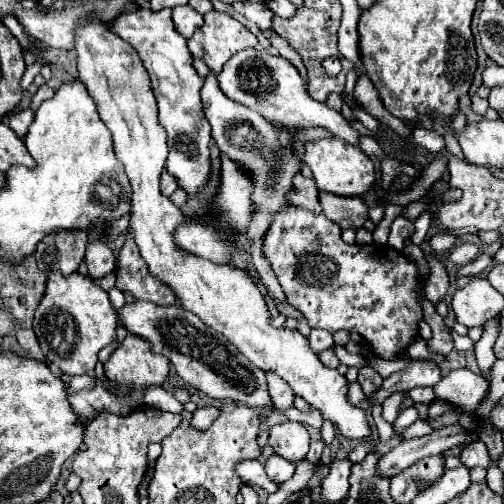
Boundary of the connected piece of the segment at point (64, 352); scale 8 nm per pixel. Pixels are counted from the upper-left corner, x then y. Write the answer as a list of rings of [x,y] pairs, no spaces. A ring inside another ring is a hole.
[[[54,272],[48,276],[44,296],[34,312],[34,332],[46,360],[62,374],[94,374],[98,352],[114,340],[116,326],[118,314],[112,308],[108,294],[98,288],[90,276],[82,276],[78,272],[70,276]]]

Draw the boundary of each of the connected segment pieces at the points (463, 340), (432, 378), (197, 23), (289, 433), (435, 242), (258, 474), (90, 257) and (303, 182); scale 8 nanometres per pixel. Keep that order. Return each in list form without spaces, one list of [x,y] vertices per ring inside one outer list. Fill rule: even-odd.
[[[449,329],[451,336],[454,339],[454,347],[457,350],[469,350],[473,349],[475,343],[468,336],[461,336],[457,334],[454,330]]]
[[[416,360],[408,370],[396,372],[390,378],[386,378],[376,392],[366,396],[366,400],[370,406],[382,404],[396,390],[410,390],[416,386],[434,386],[436,382],[440,382],[440,378],[442,378],[440,368],[434,362]]]
[[[190,4],[186,6],[176,6],[172,10],[172,20],[176,24],[176,30],[184,36],[190,38],[202,24],[204,24],[204,16],[198,14]]]
[[[282,422],[270,428],[268,444],[274,448],[274,454],[280,454],[282,458],[298,464],[306,458],[310,436],[306,426],[298,422]]]
[[[449,234],[435,235],[430,239],[430,246],[434,252],[447,252],[455,244],[456,238]]]
[[[244,460],[244,462],[236,464],[236,476],[240,478],[242,484],[256,484],[256,486],[264,488],[266,492],[276,492],[276,488],[278,488],[266,476],[266,472],[258,460]]]
[[[102,240],[88,242],[84,262],[86,262],[88,274],[92,278],[102,278],[102,276],[106,276],[106,274],[110,274],[114,270],[112,250]]]
[[[296,174],[294,176],[294,184],[292,184],[292,190],[288,192],[288,202],[292,206],[300,206],[300,208],[306,208],[314,214],[320,214],[322,208],[320,208],[320,202],[318,202],[318,188],[316,188],[316,182],[314,178],[304,178],[302,174]]]

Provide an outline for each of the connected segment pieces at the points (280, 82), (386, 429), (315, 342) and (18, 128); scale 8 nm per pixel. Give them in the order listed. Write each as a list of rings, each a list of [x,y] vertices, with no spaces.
[[[248,48],[248,50],[234,54],[224,64],[222,72],[216,78],[218,78],[220,90],[228,98],[234,98],[234,102],[248,106],[250,110],[256,110],[258,114],[262,114],[262,118],[266,118],[272,124],[280,124],[286,128],[288,126],[290,128],[322,126],[322,128],[328,128],[340,140],[354,144],[354,146],[358,144],[358,132],[348,126],[348,122],[344,120],[344,116],[340,112],[328,108],[328,104],[324,104],[324,102],[316,102],[314,98],[310,98],[310,94],[306,92],[304,78],[296,70],[296,66],[282,56],[270,56],[262,50]]]
[[[376,406],[376,410],[372,412],[372,416],[374,416],[374,422],[376,422],[376,430],[378,430],[380,440],[384,440],[384,442],[390,440],[390,436],[394,436],[394,430],[392,430],[392,426],[388,422],[384,422],[380,418],[380,406]]]
[[[312,330],[310,346],[316,354],[322,352],[322,350],[328,350],[332,344],[334,344],[334,340],[332,340],[332,334],[328,330]]]
[[[28,108],[28,110],[22,110],[18,114],[12,114],[10,116],[10,128],[20,136],[24,138],[26,132],[28,132],[28,126],[32,124],[32,118],[34,118],[34,112]]]

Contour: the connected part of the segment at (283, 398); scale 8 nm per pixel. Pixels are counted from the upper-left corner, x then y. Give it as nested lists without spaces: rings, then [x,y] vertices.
[[[266,372],[266,380],[268,380],[268,390],[270,390],[270,396],[272,396],[274,406],[280,408],[280,410],[290,408],[292,402],[294,402],[294,392],[292,392],[292,388],[288,388],[288,384],[282,382],[276,374],[268,374],[268,372]]]

